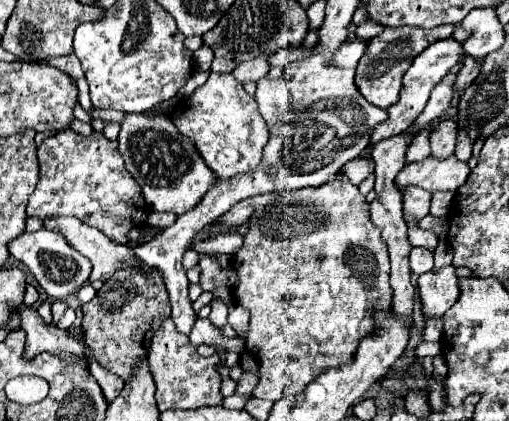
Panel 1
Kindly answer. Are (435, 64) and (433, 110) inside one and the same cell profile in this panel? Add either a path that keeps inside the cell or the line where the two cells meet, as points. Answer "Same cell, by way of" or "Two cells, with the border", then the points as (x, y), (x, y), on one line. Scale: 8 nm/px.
Two cells, with the border (415, 122), (423, 113), (436, 85), (439, 85), (440, 81), (451, 71), (451, 68), (459, 63), (463, 50)

